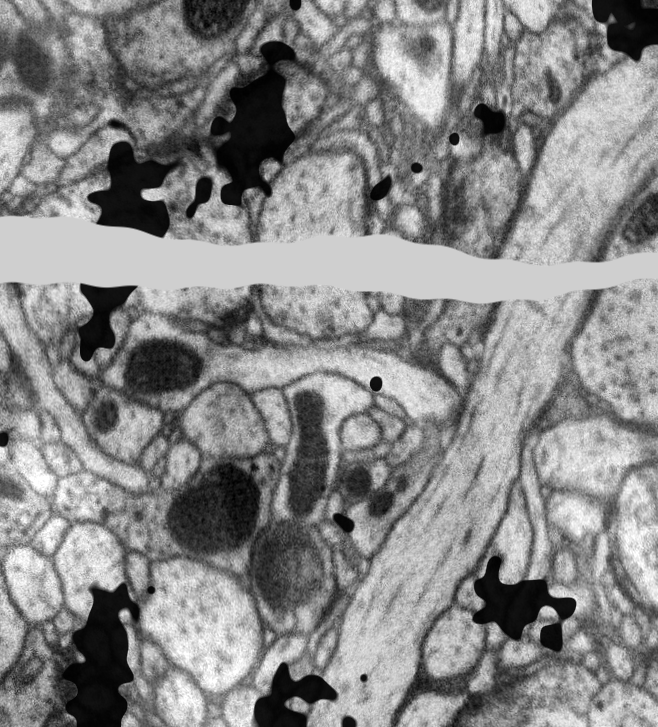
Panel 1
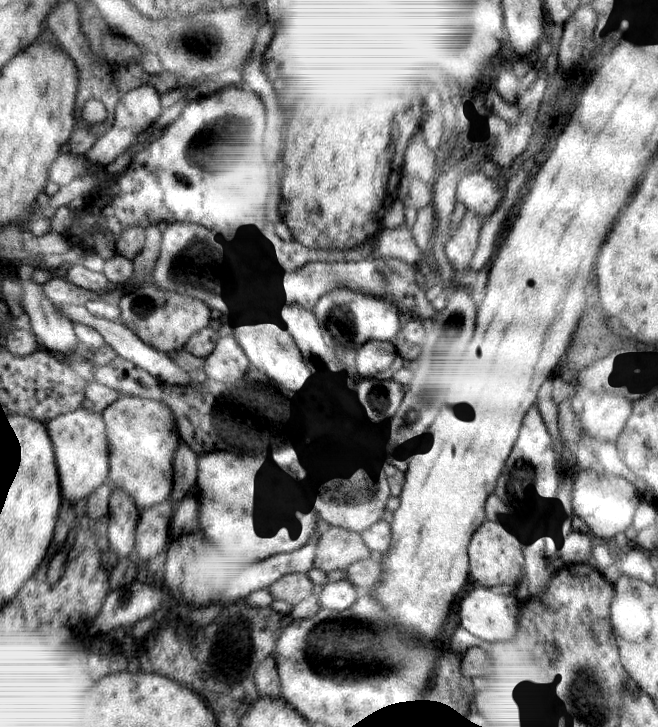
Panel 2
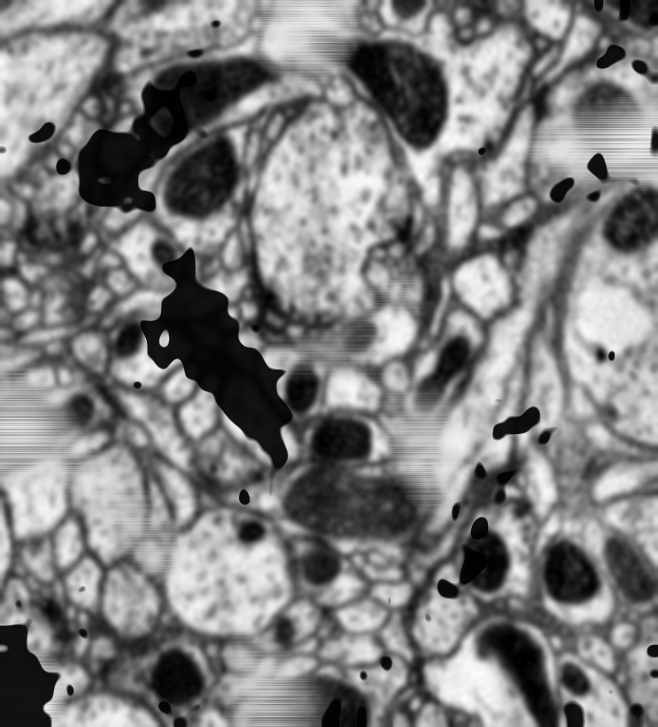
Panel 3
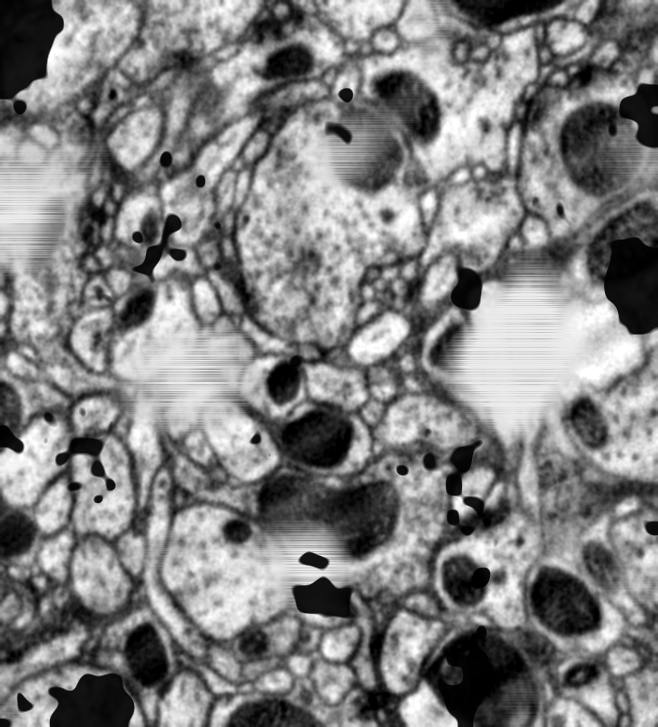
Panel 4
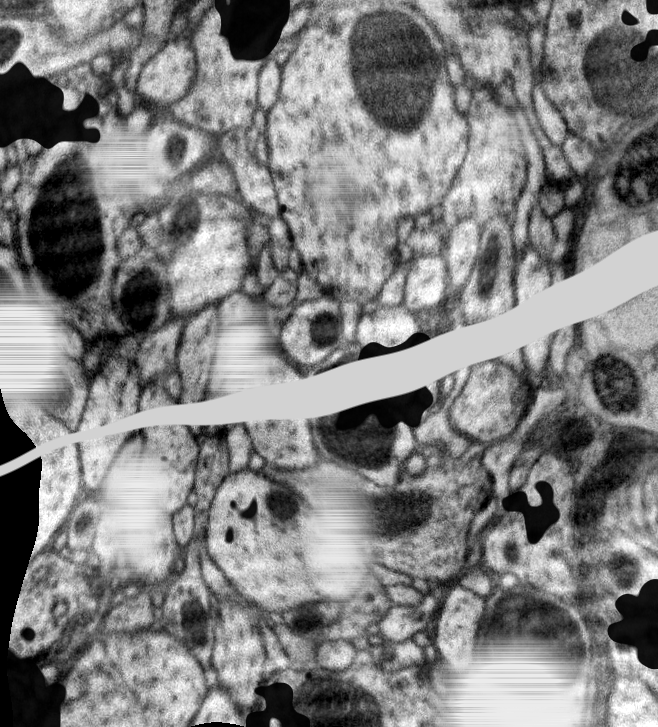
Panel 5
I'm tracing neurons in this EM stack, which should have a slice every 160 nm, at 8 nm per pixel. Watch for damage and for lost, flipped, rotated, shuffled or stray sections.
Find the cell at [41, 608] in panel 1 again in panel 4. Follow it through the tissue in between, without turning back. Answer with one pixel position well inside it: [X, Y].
[42, 453]

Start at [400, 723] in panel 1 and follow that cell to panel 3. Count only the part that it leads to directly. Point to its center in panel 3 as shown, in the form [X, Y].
[506, 675]

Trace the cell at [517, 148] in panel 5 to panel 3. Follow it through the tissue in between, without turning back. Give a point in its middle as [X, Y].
[502, 179]

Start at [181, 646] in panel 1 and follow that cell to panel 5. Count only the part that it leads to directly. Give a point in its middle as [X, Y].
[272, 547]

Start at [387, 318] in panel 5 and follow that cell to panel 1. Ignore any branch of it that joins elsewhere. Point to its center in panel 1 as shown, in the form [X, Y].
[363, 432]

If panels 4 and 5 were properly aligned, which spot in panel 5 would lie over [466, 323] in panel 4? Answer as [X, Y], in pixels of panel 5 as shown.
[504, 264]

